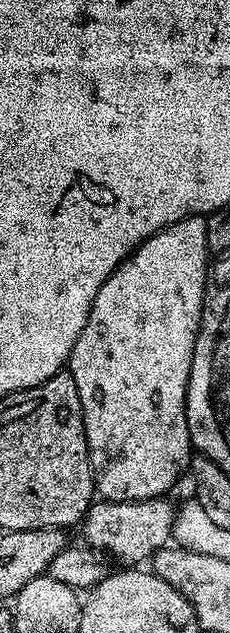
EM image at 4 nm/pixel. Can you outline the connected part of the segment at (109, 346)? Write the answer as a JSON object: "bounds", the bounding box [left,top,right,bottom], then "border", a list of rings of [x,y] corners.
{"bounds":[67,217,211,502],"border":[[[204,217],[184,218],[163,228],[138,246],[120,266],[115,268],[115,272],[111,272],[111,276],[107,276],[103,288],[99,288],[99,296],[95,296],[91,304],[87,324],[83,324],[83,332],[79,332],[79,340],[75,340],[75,348],[67,363],[67,372],[75,380],[75,388],[79,388],[79,400],[83,408],[83,424],[89,445],[89,463],[93,466],[95,490],[106,502],[134,502],[168,495],[170,493],[168,490],[180,480],[181,473],[184,470],[186,473],[190,469],[191,443],[185,415],[185,393],[189,391],[189,373],[193,363],[197,333],[201,327],[201,313],[205,303],[205,279],[209,276],[210,265],[211,255],[207,244]]]}

